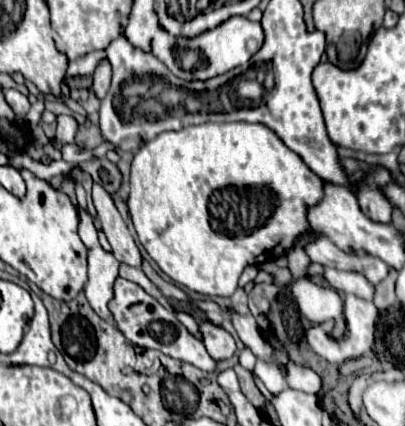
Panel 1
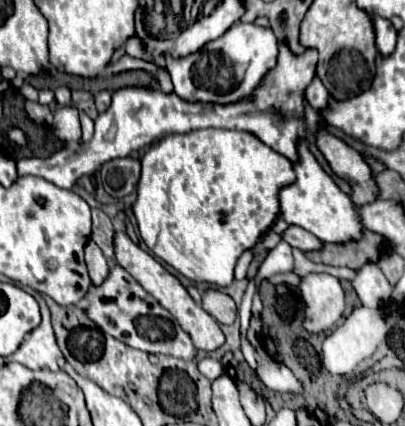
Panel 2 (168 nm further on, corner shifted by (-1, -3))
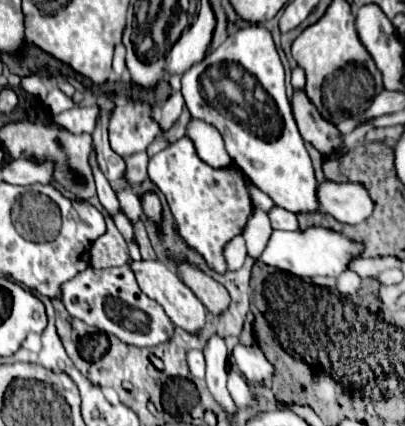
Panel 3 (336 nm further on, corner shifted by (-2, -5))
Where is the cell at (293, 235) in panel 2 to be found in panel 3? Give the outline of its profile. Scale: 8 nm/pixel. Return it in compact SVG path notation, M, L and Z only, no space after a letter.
M273 208L273 210L269 212L269 218L271 218L271 226L273 226L275 230L287 230L287 232L299 230L297 216L291 214L291 212L283 212L283 208Z

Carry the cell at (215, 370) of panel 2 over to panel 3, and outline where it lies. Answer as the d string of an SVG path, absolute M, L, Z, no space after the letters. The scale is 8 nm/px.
M199 350L187 352L187 362L189 362L189 370L195 378L205 376L205 356L203 356L203 352L199 352Z

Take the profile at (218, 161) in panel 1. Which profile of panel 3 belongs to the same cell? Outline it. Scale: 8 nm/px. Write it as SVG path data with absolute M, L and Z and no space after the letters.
M183 136L149 160L149 180L167 198L175 218L177 236L191 250L199 252L209 268L213 268L217 274L225 274L227 262L223 250L235 236L243 234L253 212L253 200L249 194L251 180L245 176L245 172L235 162L225 168L205 164L197 156L193 142Z

